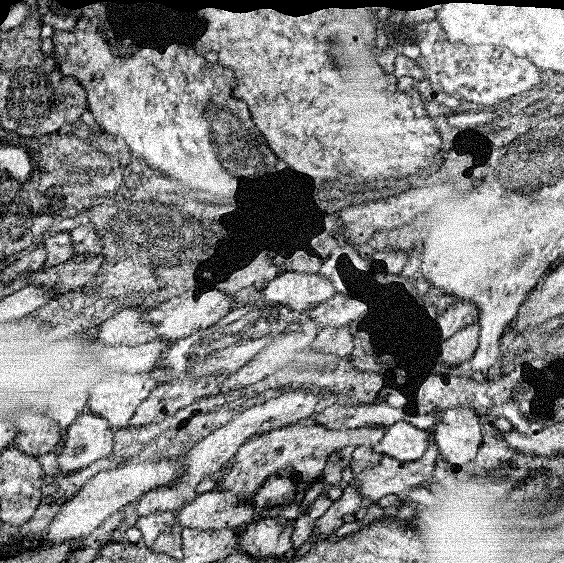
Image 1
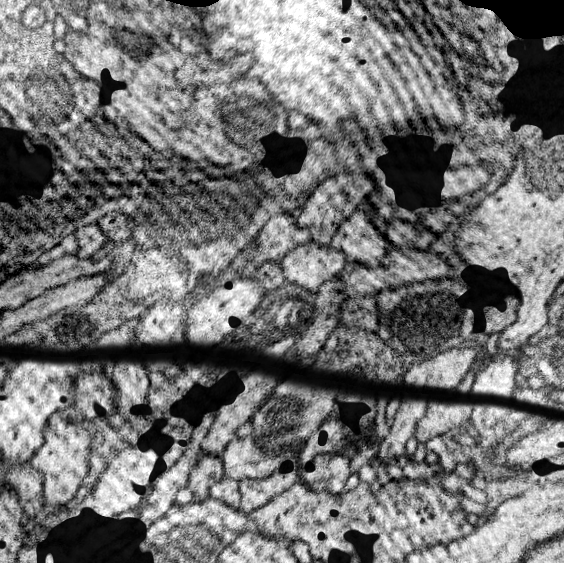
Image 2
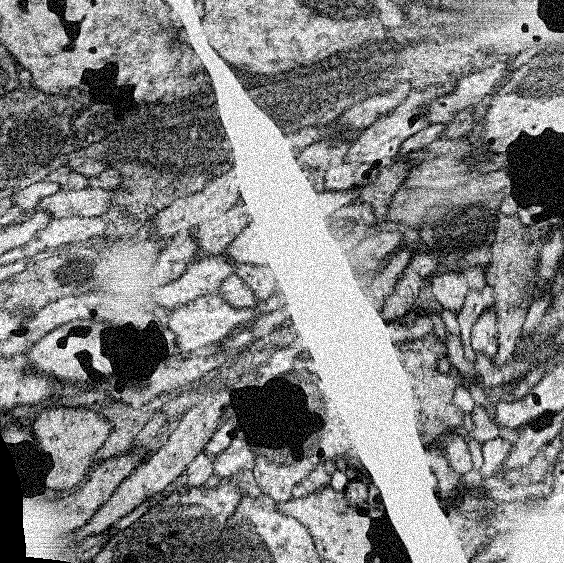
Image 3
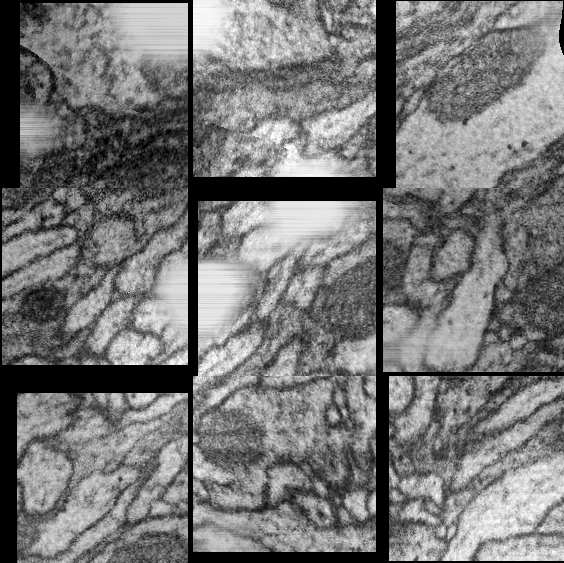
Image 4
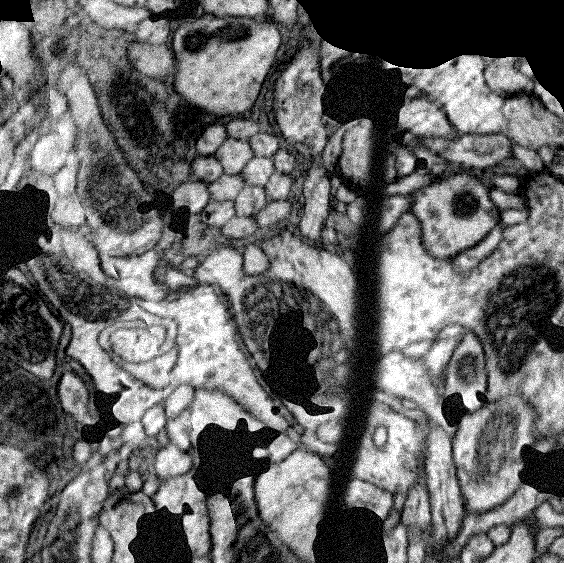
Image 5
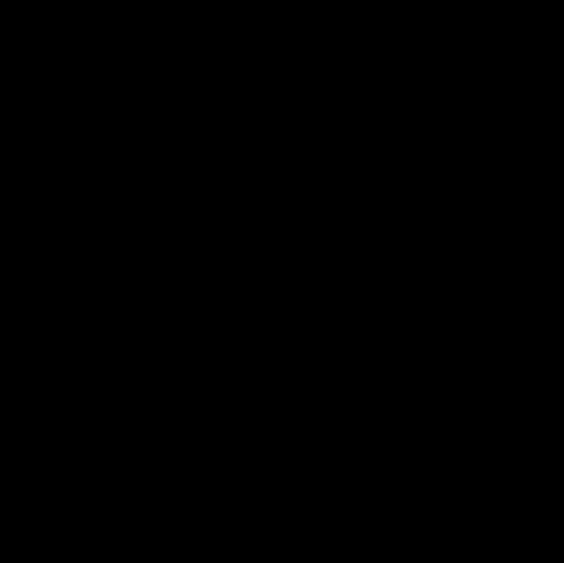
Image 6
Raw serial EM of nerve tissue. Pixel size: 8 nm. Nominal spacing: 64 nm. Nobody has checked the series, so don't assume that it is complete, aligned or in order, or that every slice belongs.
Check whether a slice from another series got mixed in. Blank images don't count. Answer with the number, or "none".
5

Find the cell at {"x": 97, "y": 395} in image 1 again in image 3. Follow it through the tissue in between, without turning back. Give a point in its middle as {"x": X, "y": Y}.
{"x": 205, "y": 321}

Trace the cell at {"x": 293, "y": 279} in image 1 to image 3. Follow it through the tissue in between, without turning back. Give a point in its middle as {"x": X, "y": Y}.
{"x": 348, "y": 174}

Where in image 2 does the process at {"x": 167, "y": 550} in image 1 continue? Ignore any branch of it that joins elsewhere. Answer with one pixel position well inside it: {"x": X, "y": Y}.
{"x": 224, "y": 490}

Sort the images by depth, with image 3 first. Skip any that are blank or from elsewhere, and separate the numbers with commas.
3, 4, 2, 1

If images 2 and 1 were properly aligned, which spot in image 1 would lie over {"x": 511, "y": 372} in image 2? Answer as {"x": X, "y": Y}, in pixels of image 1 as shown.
{"x": 477, "y": 406}

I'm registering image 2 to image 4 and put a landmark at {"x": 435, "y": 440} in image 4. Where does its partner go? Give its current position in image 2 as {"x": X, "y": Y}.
{"x": 471, "y": 429}

